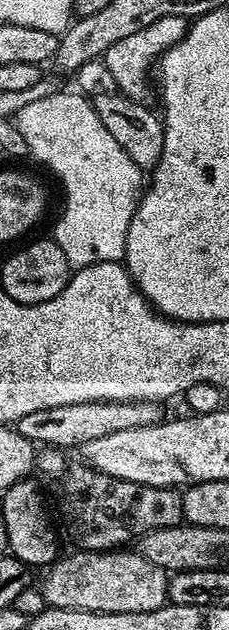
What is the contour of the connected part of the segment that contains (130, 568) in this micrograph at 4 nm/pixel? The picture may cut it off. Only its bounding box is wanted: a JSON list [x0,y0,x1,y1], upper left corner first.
[39,548,170,612]

